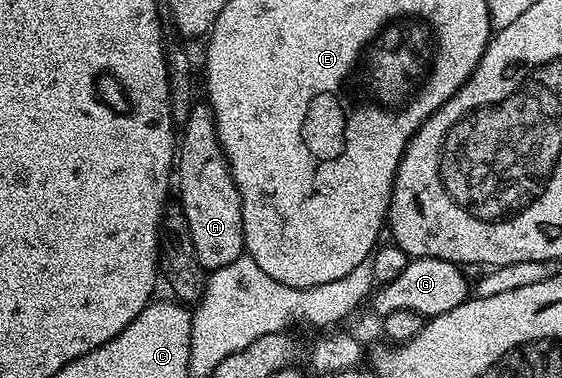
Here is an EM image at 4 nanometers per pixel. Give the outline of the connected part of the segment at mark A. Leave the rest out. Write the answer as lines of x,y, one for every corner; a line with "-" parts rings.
201,105
194,106
193,110
189,113
188,119
184,120
183,127
185,127
185,135
183,131
183,138
179,143
179,160
175,165
176,172
181,173
181,198
179,198
179,204
181,211
186,215
187,225
190,227
191,239
194,241
198,261
201,263
202,268
216,269
226,266
228,263
235,262
245,251
245,218
243,217
243,209
241,208
241,193
229,168
229,158
225,155
225,150
221,148
221,141
217,136
217,121
213,117
212,110
205,105
202,105
202,107

